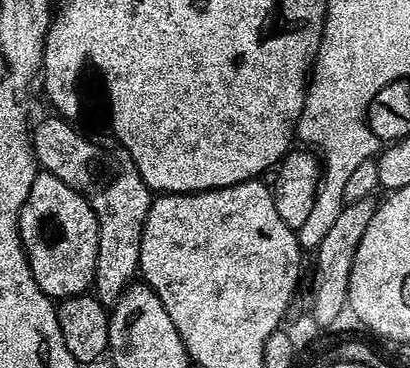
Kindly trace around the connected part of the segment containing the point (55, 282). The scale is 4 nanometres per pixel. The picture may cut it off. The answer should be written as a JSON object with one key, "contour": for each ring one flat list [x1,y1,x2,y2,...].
{"contour":[[46,172,36,173,33,188,19,210,19,239,31,265,37,284,52,300,72,298,75,294,85,294,92,289,97,268,97,240,99,225,90,201,82,193,63,184,57,176]]}

